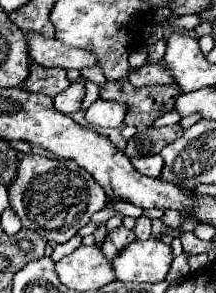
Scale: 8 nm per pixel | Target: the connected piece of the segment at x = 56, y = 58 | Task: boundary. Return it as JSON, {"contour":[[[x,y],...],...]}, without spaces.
{"contour":[[[29,33],[29,53],[37,65],[43,67],[61,67],[61,69],[83,69],[93,67],[95,57],[75,47],[67,47],[59,43],[55,37],[45,39],[39,33]]]}

